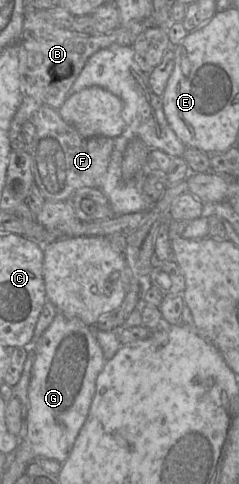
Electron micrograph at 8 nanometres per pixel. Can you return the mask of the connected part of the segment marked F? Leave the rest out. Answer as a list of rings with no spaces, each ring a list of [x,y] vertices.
[[[42,105],[30,120],[35,126],[35,136],[28,153],[31,157],[31,171],[34,184],[45,201],[60,202],[77,189],[99,188],[102,184],[114,148],[114,138],[84,138],[59,115],[58,110]]]

